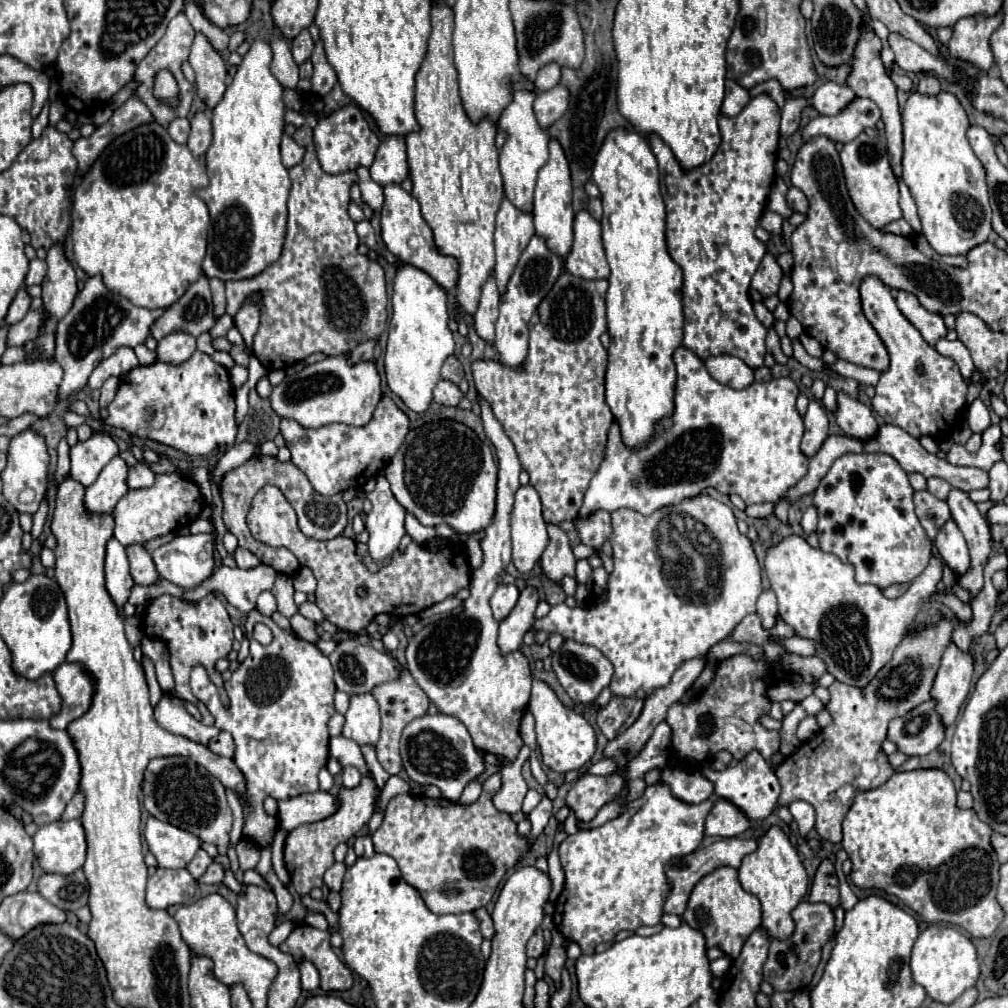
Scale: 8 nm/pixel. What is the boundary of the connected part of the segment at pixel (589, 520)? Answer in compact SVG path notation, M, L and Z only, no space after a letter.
M599 509L591 513L589 517L575 517L575 531L579 533L581 541L593 549L601 547L605 539L609 539L611 533L611 517L607 511Z

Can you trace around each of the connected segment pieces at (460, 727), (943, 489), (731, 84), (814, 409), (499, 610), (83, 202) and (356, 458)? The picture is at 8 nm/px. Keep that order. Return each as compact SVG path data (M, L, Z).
M443 713L413 719L401 737L401 759L407 775L419 785L437 785L445 799L457 801L463 787L485 771L483 757L477 753L465 725Z
M931 477L931 479L927 479L927 489L931 493L935 493L935 497L939 497L939 499L947 499L947 493L949 493L951 485L941 477Z
M727 79L725 83L725 99L723 99L723 107L721 107L721 113L723 115L729 115L729 117L735 117L741 113L741 109L747 105L749 101L749 91L745 87L741 87L737 81L733 79Z
M813 399L809 401L807 413L805 413L805 435L801 441L801 451L807 457L813 457L817 449L823 445L828 436L829 419L823 405Z
M501 583L497 589L495 589L495 593L491 595L491 609L493 609L493 617L497 621L502 621L511 613L511 609L515 607L515 603L519 598L520 592L515 585L515 589L513 587L507 587L505 583Z
M157 121L151 123L143 123L119 137L115 137L107 149L99 155L99 159L93 163L93 167L87 171L87 175L83 177L83 181L79 183L79 187L73 191L71 205L71 239L73 239L73 251L75 251L75 263L87 273L87 275L101 275L103 283L107 285L107 289L117 291L119 295L127 297L133 305L139 307L147 307L147 309L159 309L159 307L171 307L185 291L187 287L197 281L203 273L201 263L205 257L205 249L207 249L207 231L209 231L209 211L203 199L199 199L195 195L195 189L199 187L207 187L209 185L209 177L203 165L197 163L197 159L191 155L191 151L185 145L179 145L171 139L171 135L167 133L167 129L163 125L159 125Z
M383 395L371 421L363 427L333 423L307 429L293 419L281 419L281 435L291 451L291 461L309 477L313 489L321 495L335 495L347 491L349 485L361 489L367 479L377 477L401 447L409 425L409 417L389 395Z

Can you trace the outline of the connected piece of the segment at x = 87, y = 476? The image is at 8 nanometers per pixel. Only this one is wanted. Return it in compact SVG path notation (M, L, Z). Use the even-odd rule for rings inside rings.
M95 433L87 441L77 441L71 447L71 477L89 487L117 453L115 439L103 433Z

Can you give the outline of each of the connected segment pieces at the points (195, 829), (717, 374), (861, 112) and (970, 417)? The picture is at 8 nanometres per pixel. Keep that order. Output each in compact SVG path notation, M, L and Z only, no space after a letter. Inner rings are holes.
M159 757L145 769L143 779L143 805L159 821L167 821L175 827L195 833L205 843L215 843L219 853L227 853L229 833L233 825L233 813L225 797L225 787L219 779L211 777L207 769L191 761L189 757Z
M717 355L717 357L709 357L705 365L711 377L715 377L719 383L731 385L733 389L743 389L753 383L753 369L745 365L739 357Z
M857 97L839 115L815 117L803 129L803 139L807 141L817 135L827 135L831 141L847 143L847 141L855 139L863 129L875 127L879 119L881 119L879 107L871 99Z
M975 399L967 409L967 423L973 433L983 433L989 427L989 409L981 399Z

